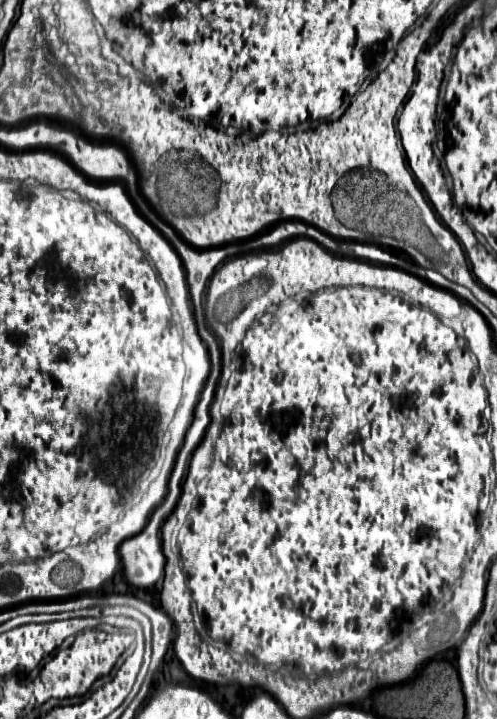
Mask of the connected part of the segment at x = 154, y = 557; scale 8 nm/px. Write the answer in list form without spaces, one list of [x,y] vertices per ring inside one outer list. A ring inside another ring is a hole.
[[[148,523],[142,533],[126,539],[120,547],[122,571],[132,587],[148,589],[164,575],[160,527],[162,523]]]

